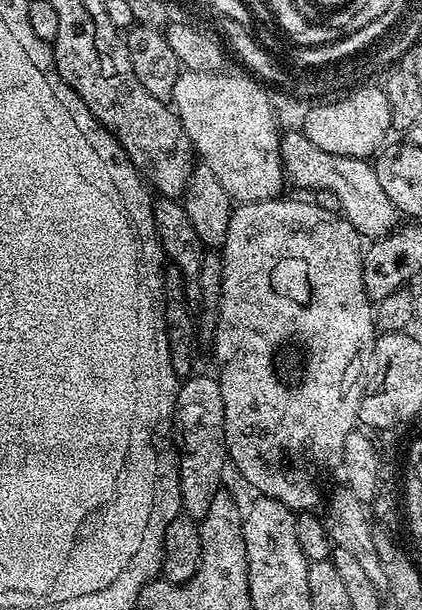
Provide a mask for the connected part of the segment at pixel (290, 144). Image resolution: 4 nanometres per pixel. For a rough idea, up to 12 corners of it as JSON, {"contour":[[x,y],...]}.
{"contour":[[294,129],[282,170],[307,193],[336,193],[363,240],[400,227],[365,159],[324,153]]}

